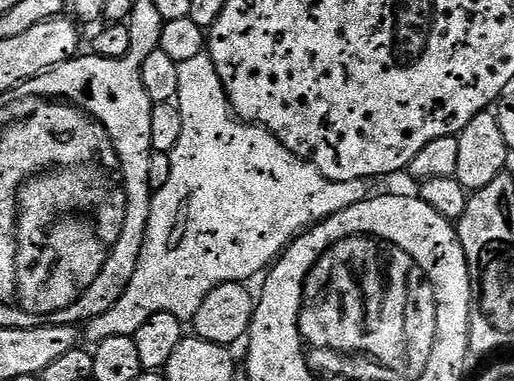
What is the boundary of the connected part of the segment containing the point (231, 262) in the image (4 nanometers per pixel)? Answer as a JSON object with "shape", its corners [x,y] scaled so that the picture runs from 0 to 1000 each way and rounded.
{"shape":[[[397,139],[348,168],[344,181],[346,273],[352,286],[352,362],[329,399],[329,475],[294,517],[294,567],[282,643],[259,717],[259,738],[243,759],[235,790],[196,832],[175,840],[165,890],[183,906],[222,879],[263,882],[267,864],[298,832],[298,822],[337,822],[358,843],[377,840],[391,790],[432,743],[479,745],[502,711],[518,714],[549,669],[576,617],[640,572],[679,538],[716,520],[716,472],[648,475],[597,420],[578,412],[531,349],[496,323],[475,323],[459,304],[442,244],[414,171],[409,142]]]}

